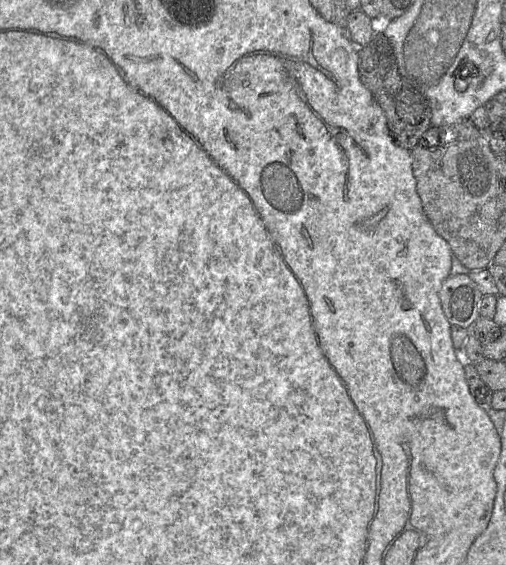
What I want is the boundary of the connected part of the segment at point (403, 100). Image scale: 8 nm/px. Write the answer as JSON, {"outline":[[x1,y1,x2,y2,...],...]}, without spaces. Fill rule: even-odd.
{"outline":[[375,32,366,46,358,48,358,71,361,82,381,106,396,144,407,150,414,149,419,145,423,134,432,126,431,104,425,92,415,79,399,68,393,46,383,32]]}

